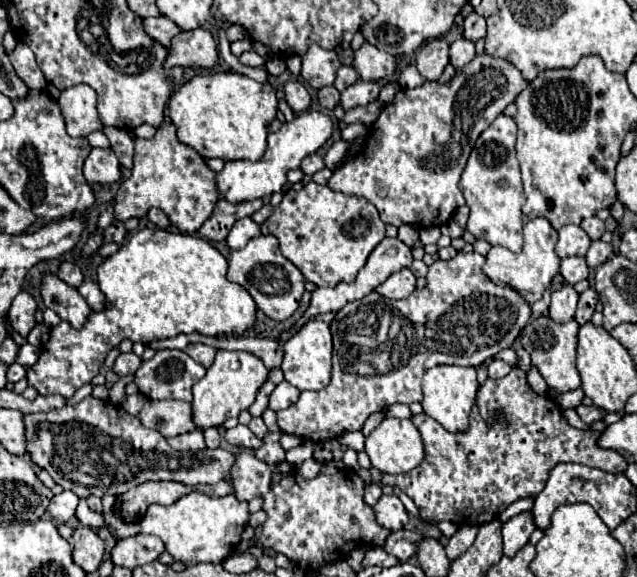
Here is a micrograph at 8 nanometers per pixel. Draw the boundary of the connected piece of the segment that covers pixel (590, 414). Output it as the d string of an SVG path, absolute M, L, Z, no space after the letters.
M577 406L577 414L579 414L579 418L583 420L583 422L587 422L587 424L593 424L593 422L599 422L599 420L603 420L603 416L605 416L605 412L601 410L601 408L597 408L597 406Z

